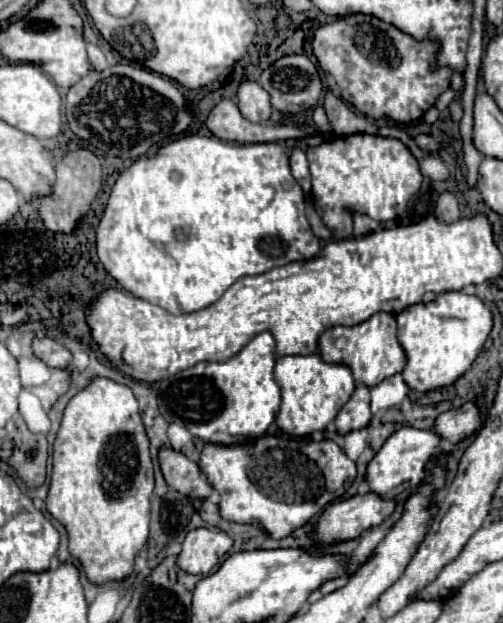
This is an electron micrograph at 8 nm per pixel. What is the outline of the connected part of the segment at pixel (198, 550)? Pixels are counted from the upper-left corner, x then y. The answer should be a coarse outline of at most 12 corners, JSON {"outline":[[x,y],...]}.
{"outline":[[218,528],[191,530],[177,566],[209,574],[233,540]]}

